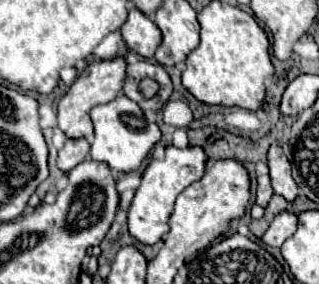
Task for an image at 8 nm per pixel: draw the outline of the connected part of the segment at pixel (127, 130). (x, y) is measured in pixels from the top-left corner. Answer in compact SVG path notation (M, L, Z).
M125 94L117 96L111 102L95 106L91 110L91 120L95 126L95 138L91 144L91 158L99 160L99 162L107 162L109 168L113 168L117 172L137 170L141 166L141 162L145 160L145 156L149 154L149 150L161 138L161 132L157 130L157 126L153 126L153 130L151 130L145 116L143 116L143 110L137 106L137 102L129 100Z

